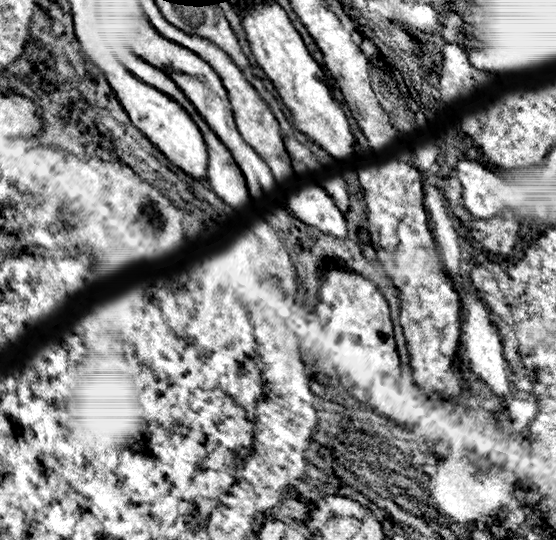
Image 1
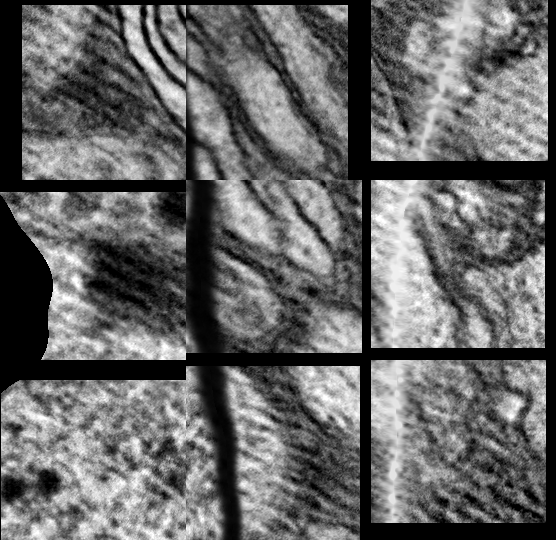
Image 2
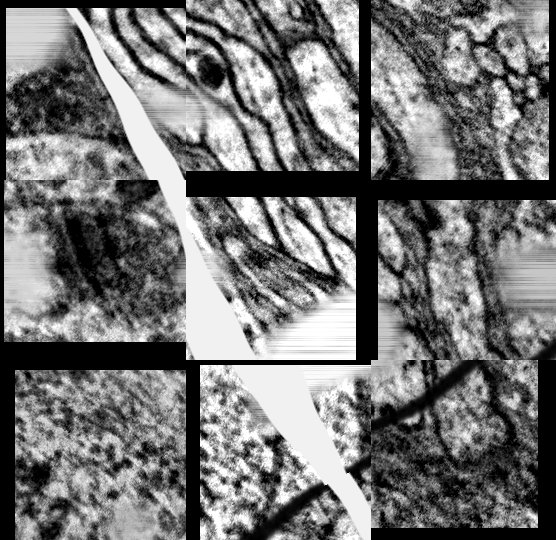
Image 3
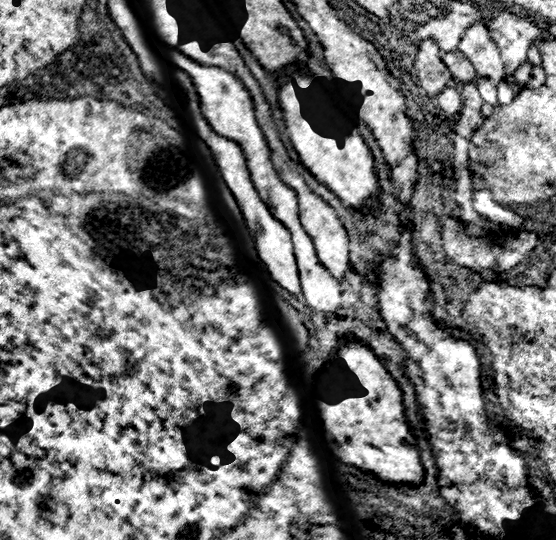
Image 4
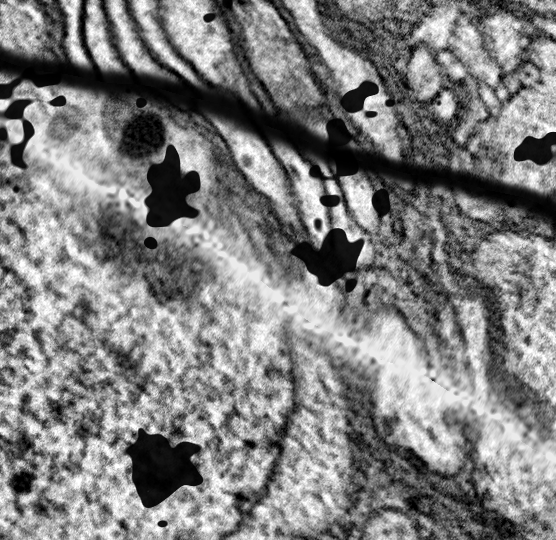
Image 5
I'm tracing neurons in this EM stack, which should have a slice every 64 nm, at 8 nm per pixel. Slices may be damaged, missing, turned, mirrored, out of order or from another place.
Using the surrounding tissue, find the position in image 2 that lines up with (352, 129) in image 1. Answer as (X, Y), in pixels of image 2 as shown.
(307, 126)

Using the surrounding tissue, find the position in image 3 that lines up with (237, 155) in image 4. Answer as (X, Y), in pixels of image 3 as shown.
(266, 132)

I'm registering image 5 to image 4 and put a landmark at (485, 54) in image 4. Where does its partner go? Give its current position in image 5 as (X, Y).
(482, 53)

